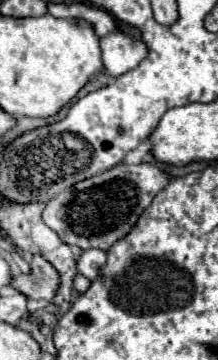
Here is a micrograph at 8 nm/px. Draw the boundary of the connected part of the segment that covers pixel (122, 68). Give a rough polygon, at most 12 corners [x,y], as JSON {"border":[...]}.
{"border":[[121,32],[101,36],[101,74],[115,78],[147,56],[147,46]]}

